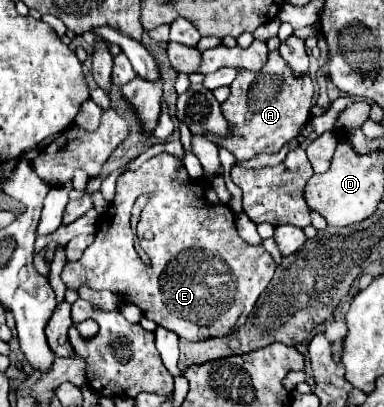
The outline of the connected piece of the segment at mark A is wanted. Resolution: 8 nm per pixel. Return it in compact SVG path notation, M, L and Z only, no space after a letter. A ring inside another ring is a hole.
M270 52L266 66L258 74L240 70L230 90L230 98L222 102L222 114L228 118L228 126L232 126L232 136L212 138L212 142L228 148L240 162L248 162L256 154L276 154L288 140L300 134L300 126L310 118L312 80L308 76L294 78L278 52Z

